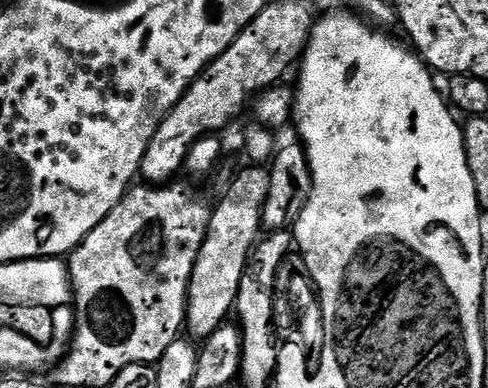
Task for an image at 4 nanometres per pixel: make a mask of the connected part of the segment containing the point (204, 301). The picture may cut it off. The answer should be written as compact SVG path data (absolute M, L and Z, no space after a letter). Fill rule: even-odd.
M265 166L246 167L242 172L234 174L221 201L210 211L205 241L191 274L185 318L188 331L193 331L192 335L197 338L209 336L220 324L230 319L239 294L239 282L245 277L249 257L263 232L263 206L267 202L267 190L271 190L269 169Z

